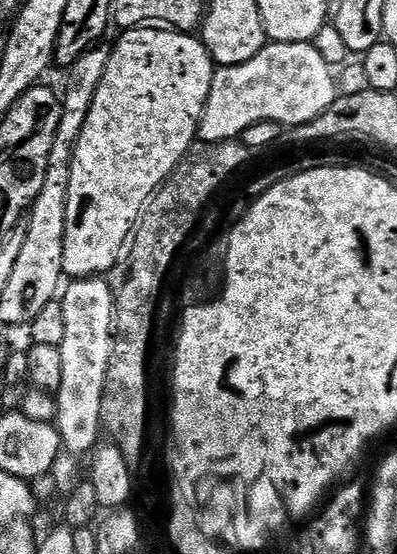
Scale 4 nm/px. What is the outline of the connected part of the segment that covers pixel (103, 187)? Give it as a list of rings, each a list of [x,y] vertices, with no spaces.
[[[143,26],[131,28],[121,33],[122,37],[110,50],[108,58],[108,70],[104,70],[104,76],[100,78],[100,86],[96,90],[96,96],[92,98],[92,108],[88,110],[88,118],[84,122],[84,130],[78,139],[78,145],[74,148],[74,169],[72,178],[68,182],[68,202],[66,203],[66,233],[64,234],[64,258],[62,259],[62,270],[70,278],[92,278],[97,274],[106,274],[110,267],[119,263],[132,233],[135,231],[142,215],[143,209],[149,203],[151,196],[161,187],[163,183],[181,165],[188,153],[195,147],[198,140],[198,123],[208,102],[208,94],[212,86],[212,78],[216,71],[216,65],[210,59],[208,50],[203,46],[197,35],[171,30],[166,26]]]

